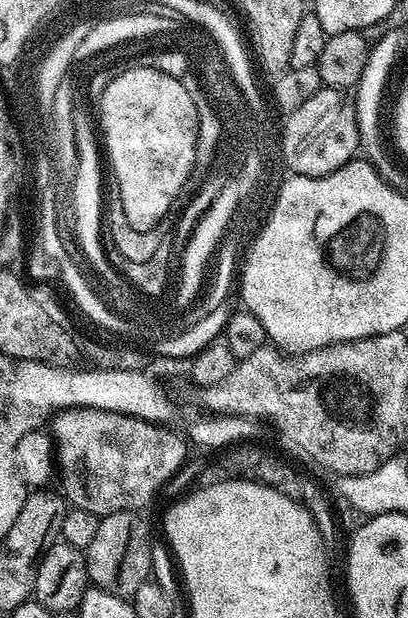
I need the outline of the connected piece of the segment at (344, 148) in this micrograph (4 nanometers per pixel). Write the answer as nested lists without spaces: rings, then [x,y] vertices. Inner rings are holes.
[[[320,88],[314,92],[309,100],[299,104],[299,108],[291,113],[287,129],[286,153],[293,166],[299,171],[305,171],[305,174],[325,173],[325,170],[333,169],[337,163],[345,166],[354,161],[359,150],[360,132],[354,99],[339,90]]]

